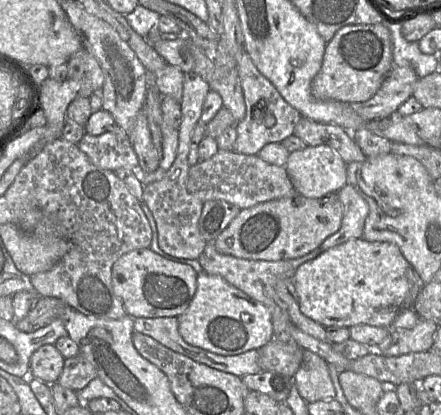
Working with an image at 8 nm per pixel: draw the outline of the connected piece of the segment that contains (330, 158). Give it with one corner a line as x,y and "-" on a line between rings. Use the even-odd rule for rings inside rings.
327,145
291,152
285,169
295,191
306,198
323,198
347,185
347,164

